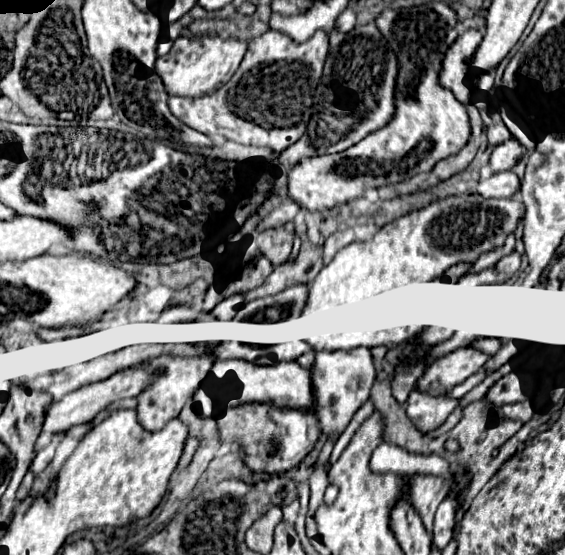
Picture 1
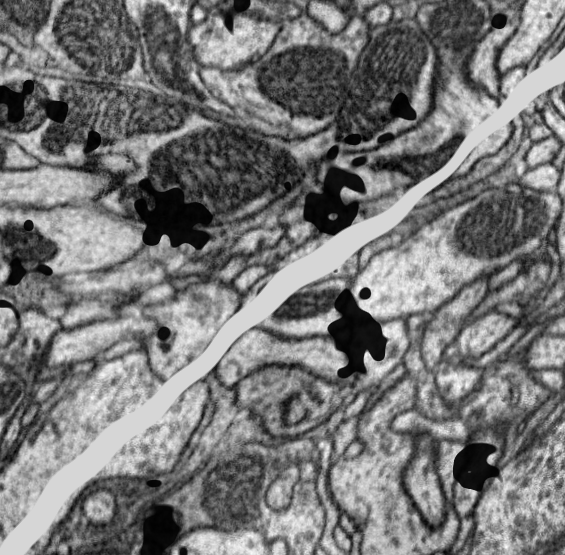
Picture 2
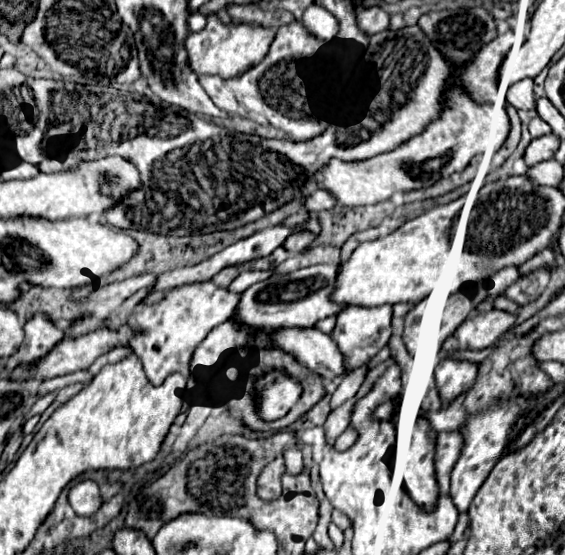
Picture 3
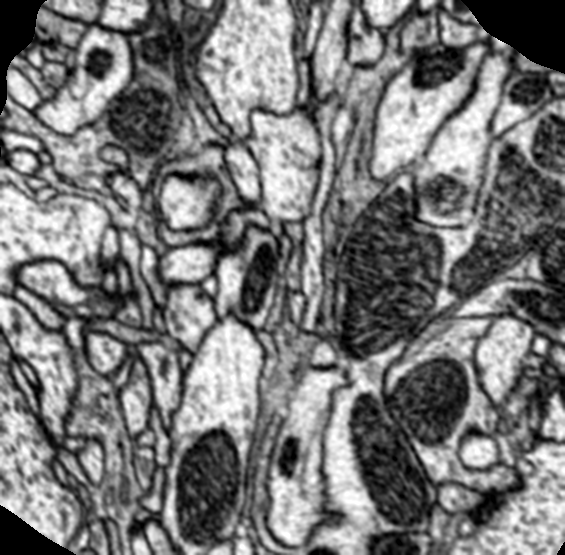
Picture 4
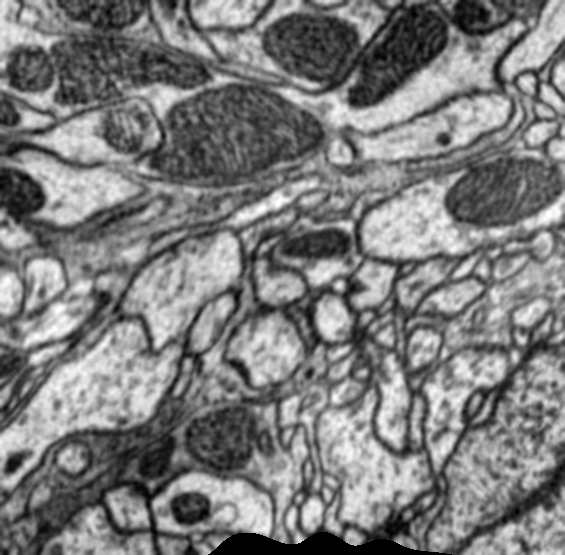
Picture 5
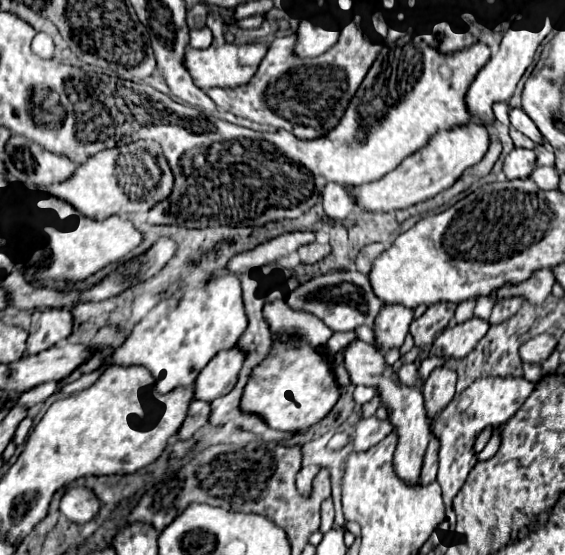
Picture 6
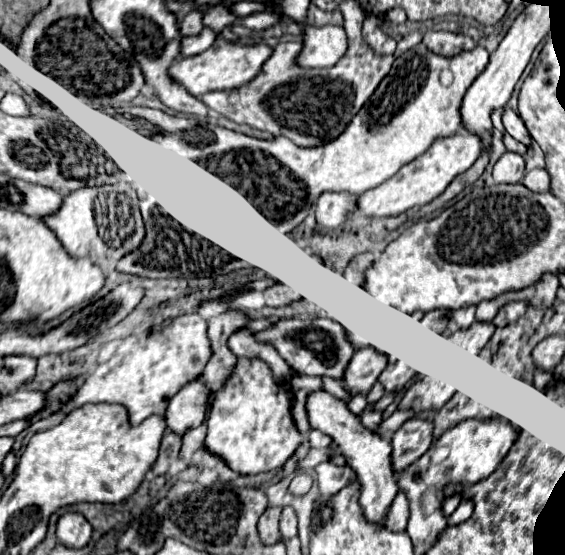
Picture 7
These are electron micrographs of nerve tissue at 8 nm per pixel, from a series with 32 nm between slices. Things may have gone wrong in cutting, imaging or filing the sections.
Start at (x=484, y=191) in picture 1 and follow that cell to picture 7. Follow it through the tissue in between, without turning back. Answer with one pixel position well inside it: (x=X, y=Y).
(x=538, y=181)

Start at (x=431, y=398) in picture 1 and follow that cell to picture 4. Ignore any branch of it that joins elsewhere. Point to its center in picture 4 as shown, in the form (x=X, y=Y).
(x=105, y=354)

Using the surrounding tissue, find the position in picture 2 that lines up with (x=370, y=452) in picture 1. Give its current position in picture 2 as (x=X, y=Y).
(x=396, y=417)

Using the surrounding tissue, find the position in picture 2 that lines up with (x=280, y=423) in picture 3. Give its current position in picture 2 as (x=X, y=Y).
(x=295, y=431)

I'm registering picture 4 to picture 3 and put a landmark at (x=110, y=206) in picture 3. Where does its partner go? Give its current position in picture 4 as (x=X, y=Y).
(x=421, y=181)

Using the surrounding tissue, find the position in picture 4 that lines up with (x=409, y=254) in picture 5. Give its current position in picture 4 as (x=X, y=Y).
(x=197, y=370)

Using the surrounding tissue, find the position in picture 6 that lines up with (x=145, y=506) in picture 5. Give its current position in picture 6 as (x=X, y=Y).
(x=154, y=546)

